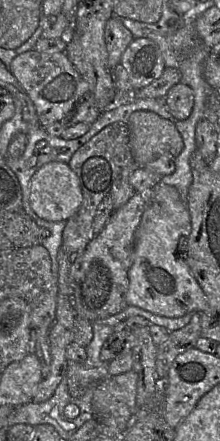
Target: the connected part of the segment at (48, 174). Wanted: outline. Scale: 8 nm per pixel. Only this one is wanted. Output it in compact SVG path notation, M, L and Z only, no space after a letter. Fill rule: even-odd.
M48 162L30 180L29 204L47 221L67 221L79 208L82 191L77 175L64 162Z

